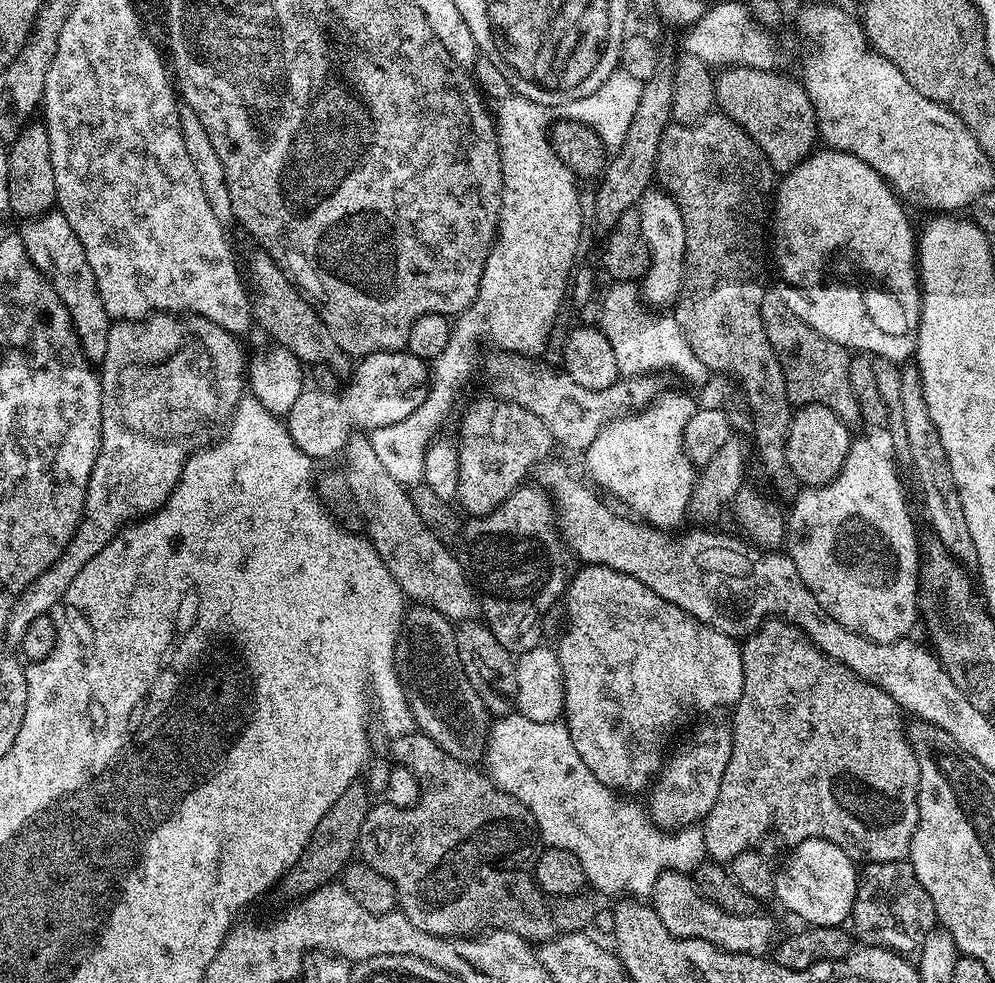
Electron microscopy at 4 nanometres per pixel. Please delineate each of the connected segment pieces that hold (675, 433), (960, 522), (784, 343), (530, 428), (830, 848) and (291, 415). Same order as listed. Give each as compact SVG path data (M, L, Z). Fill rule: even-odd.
M664 394L644 411L607 424L582 456L588 463L591 483L597 489L617 495L651 527L672 530L675 524L682 523L689 515L698 473L684 452L684 431L697 407L697 401L688 396Z
M915 366L901 367L902 374L902 416L906 418L906 440L910 442L912 459L910 467L916 471L916 480L920 483L920 496L924 499L924 512L932 526L932 534L940 539L942 546L956 560L965 566L976 563L974 538L966 526L966 514L962 514L962 498L958 498L958 486L954 474L950 474L950 462L938 434L938 426L930 418L926 398L922 390L920 369Z
M765 291L760 309L766 338L770 338L770 346L774 346L774 354L778 354L778 362L786 378L788 401L793 406L826 406L826 410L834 410L834 414L838 414L840 421L849 430L861 427L858 398L854 398L854 389L850 386L852 356L849 349L838 342L830 342L830 338L818 334L818 330L802 322L802 318L798 318L798 314L794 314L794 310L786 306L779 291Z
M489 399L476 401L460 424L456 500L469 517L485 516L502 506L527 481L524 479L532 468L539 469L554 449L551 430L536 414L514 402Z
M804 840L800 844L795 845L791 849L792 852L788 856L788 861L784 865L779 865L778 871L776 873L776 894L775 899L777 901L781 900L794 915L800 920L805 920L805 925L815 926L821 928L822 926L840 926L845 923L851 917L852 914L852 903L854 902L854 894L856 893L856 882L858 879L858 868L854 863L852 857L847 856L844 851L838 846L834 846L834 842L826 842L825 840Z
M407 350L375 352L363 357L353 367L343 391L323 392L311 386L305 387L304 392L298 394L294 406L290 406L288 411L288 433L290 438L294 438L294 446L298 446L298 450L302 450L302 454L306 454L314 462L328 460L331 456L339 457L357 430L379 430L382 426L394 426L410 418L410 414L414 414L414 410L418 410L418 406L422 406L422 402L428 397L429 387L430 368L425 361L411 356Z

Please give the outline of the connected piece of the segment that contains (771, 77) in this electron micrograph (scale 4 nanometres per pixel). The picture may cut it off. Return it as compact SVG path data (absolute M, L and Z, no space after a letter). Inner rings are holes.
M728 66L721 72L724 73L714 80L715 107L754 140L773 173L793 172L818 144L816 111L803 83L766 68Z

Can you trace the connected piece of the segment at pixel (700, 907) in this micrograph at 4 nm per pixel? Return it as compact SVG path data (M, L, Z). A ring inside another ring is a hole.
M663 872L654 884L650 906L662 918L662 926L672 936L686 940L705 940L727 952L767 953L767 948L777 943L776 924L768 916L735 916L710 902L699 892L687 872Z

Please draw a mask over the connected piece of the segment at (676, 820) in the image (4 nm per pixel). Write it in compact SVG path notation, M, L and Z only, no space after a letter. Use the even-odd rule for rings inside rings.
M727 723L702 725L672 757L669 755L663 761L650 788L652 797L646 803L652 823L665 830L699 825L718 798L722 774L726 774L726 762L730 762L731 753L732 730Z

